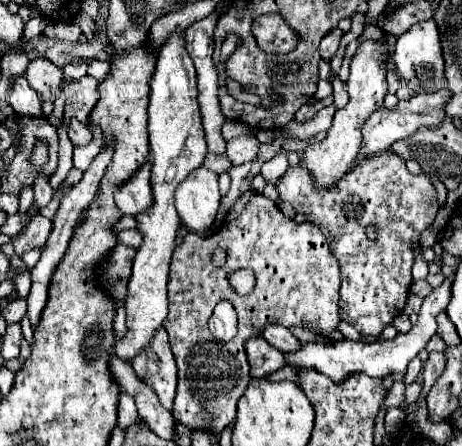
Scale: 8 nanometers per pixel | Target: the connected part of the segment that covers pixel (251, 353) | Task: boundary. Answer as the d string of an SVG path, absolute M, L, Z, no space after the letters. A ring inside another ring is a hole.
M250 339L246 343L246 353L252 377L268 377L270 373L286 365L284 355L276 347L272 347L266 339Z

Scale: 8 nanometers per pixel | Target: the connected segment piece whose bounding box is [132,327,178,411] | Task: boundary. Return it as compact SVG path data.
M160 327L152 339L152 343L132 361L134 371L142 381L146 381L156 393L162 405L172 411L174 395L176 395L176 361L172 357L168 337L164 327Z

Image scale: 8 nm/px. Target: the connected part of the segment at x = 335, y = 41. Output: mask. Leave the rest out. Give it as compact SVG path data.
M336 27L336 29L332 29L324 39L322 39L322 43L320 43L320 57L324 59L324 61L332 61L332 57L336 55L336 51L338 51L338 47L340 47L340 37L342 37L342 31Z

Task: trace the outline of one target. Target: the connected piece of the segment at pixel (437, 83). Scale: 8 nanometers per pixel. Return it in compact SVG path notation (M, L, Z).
M422 21L418 25L412 25L406 33L402 33L396 39L394 45L394 65L398 73L406 79L408 87L416 93L436 93L446 87L444 79L444 59L442 59L442 49L440 49L440 35L436 29L436 23Z

